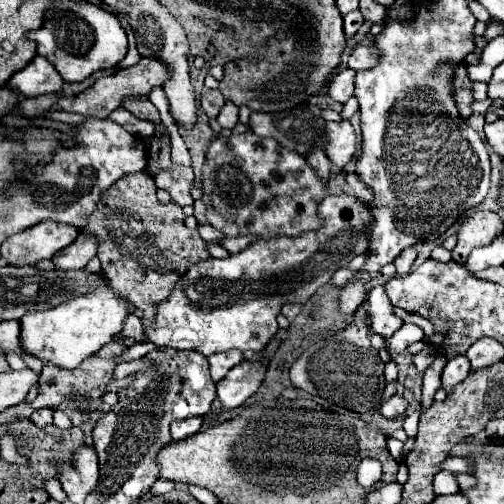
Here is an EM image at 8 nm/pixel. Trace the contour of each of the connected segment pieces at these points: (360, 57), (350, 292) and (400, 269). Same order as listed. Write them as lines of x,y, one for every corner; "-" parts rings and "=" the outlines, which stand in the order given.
366,35
364,41
352,51
350,59
348,59
348,67
356,69
356,71
364,71
368,67
372,67
372,35
=
354,281
354,283
344,285
344,289
340,293
340,309
344,313
356,311
366,301
364,287
366,287
366,281
=
408,247
408,249
404,249
396,259
394,259
394,265
396,265
396,273
400,275
400,277
404,277
404,275
408,275
410,273
410,269
412,269
412,263
414,263
414,259
416,259
416,249
414,247

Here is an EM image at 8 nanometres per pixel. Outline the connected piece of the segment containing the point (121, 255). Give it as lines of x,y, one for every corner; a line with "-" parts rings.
140,171
140,173
124,175
110,189
106,189
100,197
96,211
88,217
88,225
80,229
80,235
92,235
98,239
98,255
96,257
102,263
102,273
106,275
106,279
110,281
110,285
114,287
116,293
124,295
134,307
144,311
142,325
148,329
152,329
152,323
156,319
156,307
162,301
166,301
168,295
172,295
172,289
178,283
178,279
192,265
210,259
206,241
198,235
198,231
190,231
184,225
184,219
186,219
186,215
180,205
176,205
172,201
160,203
156,199
154,179
146,171

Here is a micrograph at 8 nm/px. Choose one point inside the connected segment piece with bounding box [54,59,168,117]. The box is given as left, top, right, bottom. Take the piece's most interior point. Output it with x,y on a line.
99,100

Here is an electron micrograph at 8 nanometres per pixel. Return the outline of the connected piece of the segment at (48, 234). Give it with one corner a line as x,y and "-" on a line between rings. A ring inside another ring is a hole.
44,221
36,227
28,227
2,243
2,257
10,265
34,263
40,259
50,259
56,251
64,249
78,237
78,229
66,223

